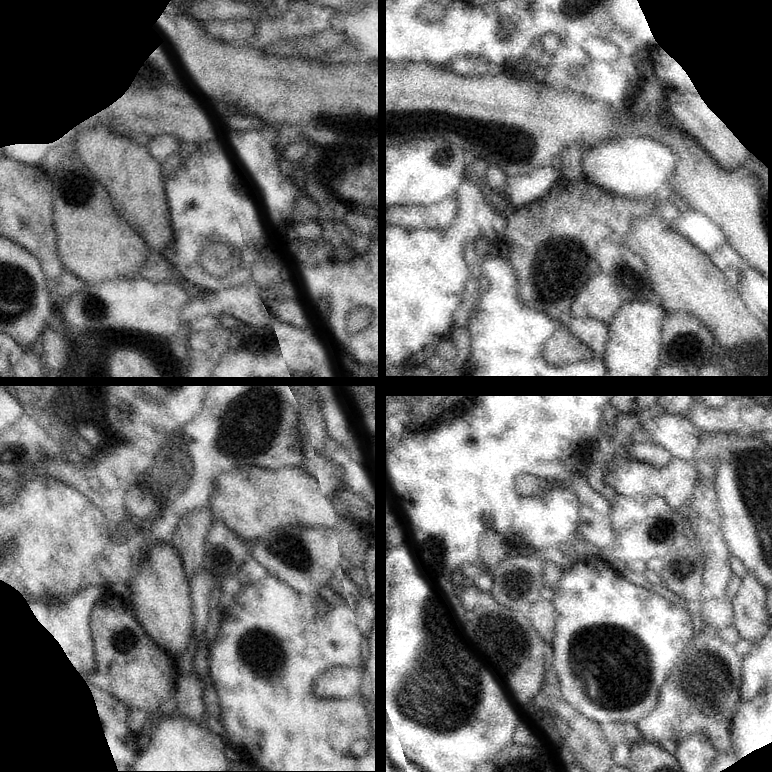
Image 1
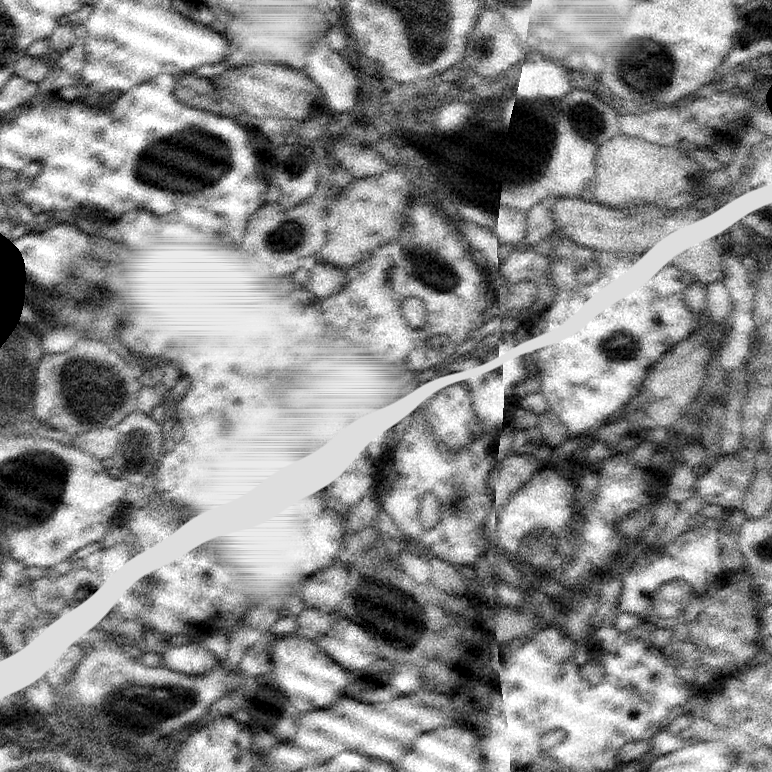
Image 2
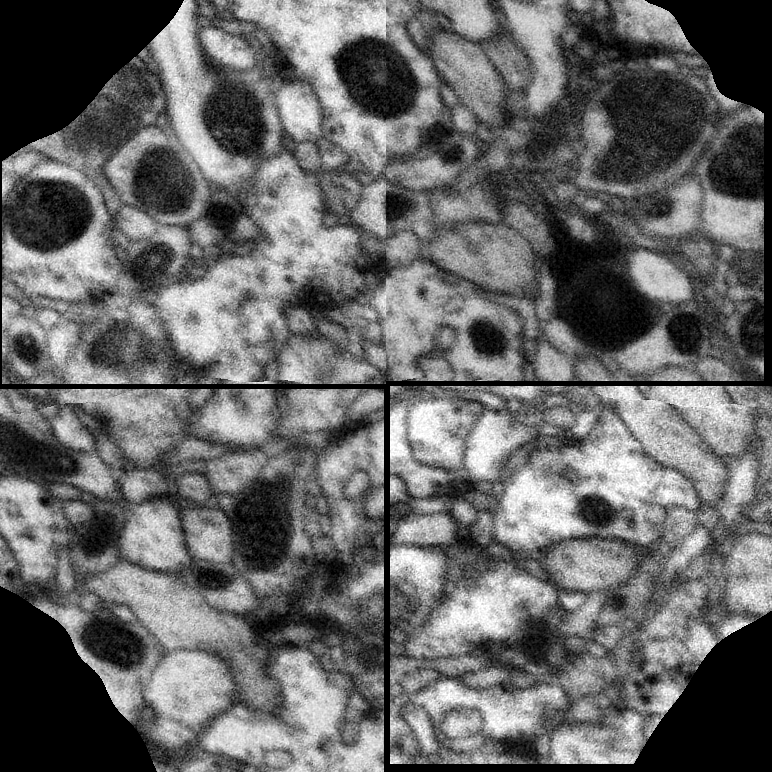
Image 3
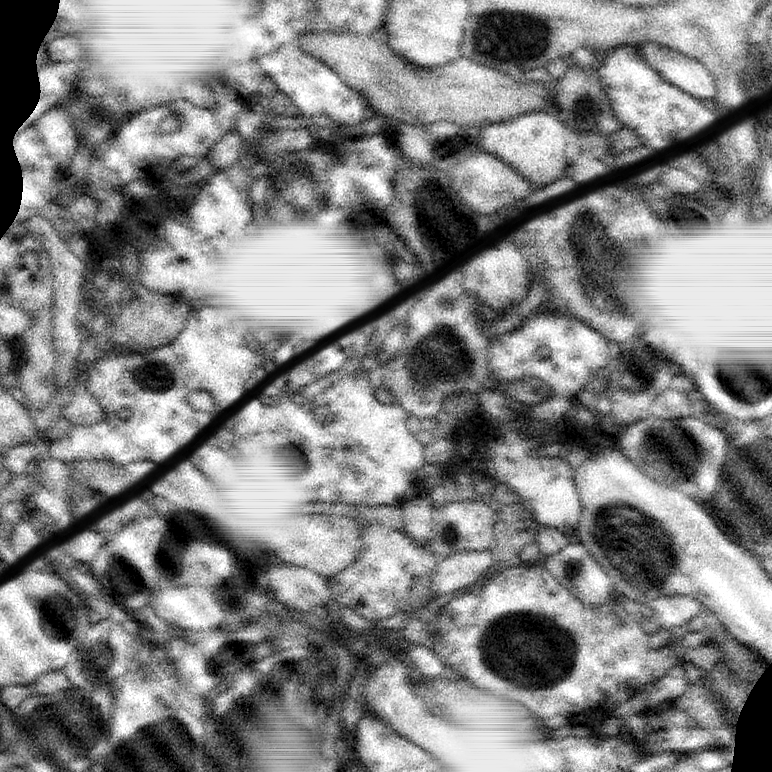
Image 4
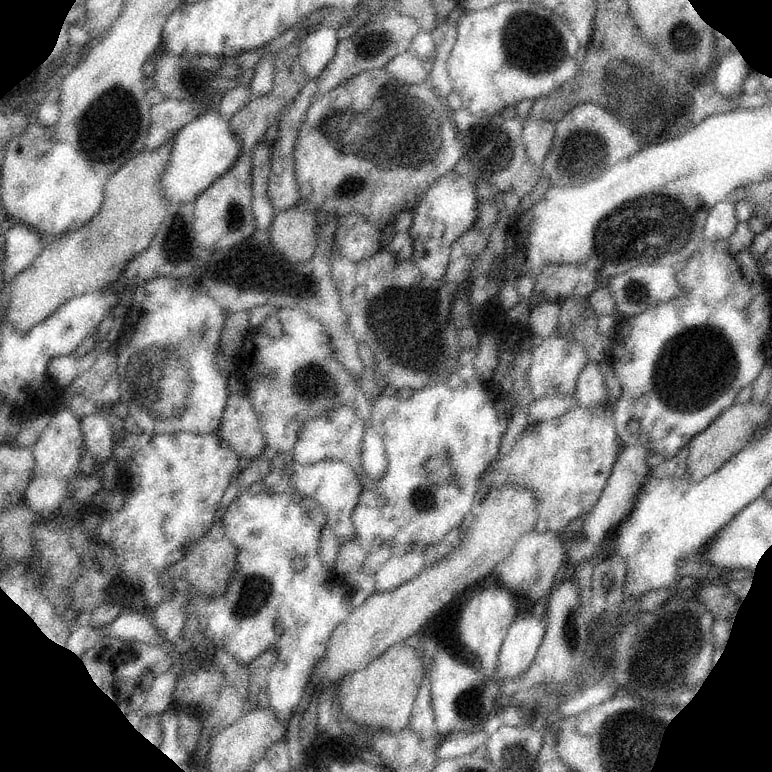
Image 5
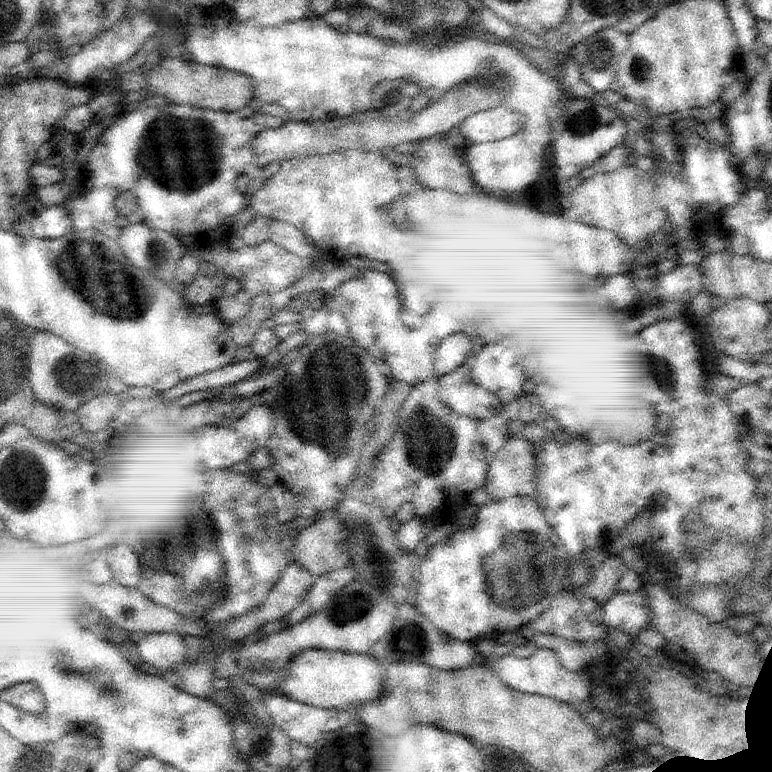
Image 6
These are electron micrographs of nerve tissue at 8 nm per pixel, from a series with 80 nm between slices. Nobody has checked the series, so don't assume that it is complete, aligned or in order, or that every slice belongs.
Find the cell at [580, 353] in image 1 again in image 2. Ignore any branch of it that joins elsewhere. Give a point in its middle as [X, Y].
[325, 591]

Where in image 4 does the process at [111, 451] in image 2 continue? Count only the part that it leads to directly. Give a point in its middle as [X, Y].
[668, 404]

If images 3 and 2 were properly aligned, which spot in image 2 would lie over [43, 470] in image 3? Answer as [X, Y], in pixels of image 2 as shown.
[185, 709]

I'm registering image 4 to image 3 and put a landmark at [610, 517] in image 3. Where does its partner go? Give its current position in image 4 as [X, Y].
[145, 383]

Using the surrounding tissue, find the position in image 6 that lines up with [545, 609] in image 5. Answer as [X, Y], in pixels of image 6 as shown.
[464, 123]

